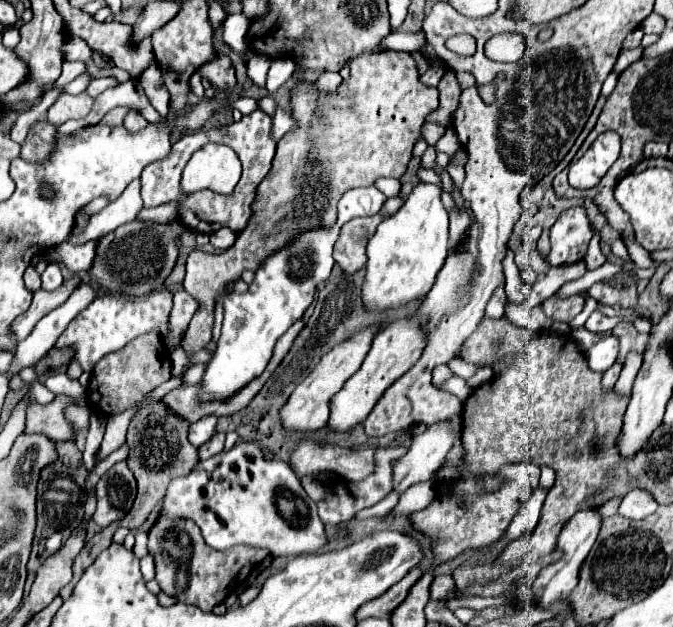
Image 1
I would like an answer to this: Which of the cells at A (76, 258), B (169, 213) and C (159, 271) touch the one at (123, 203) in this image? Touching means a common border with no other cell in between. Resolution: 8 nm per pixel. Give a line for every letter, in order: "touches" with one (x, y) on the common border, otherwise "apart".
A: touches (81, 244)
B: touches (137, 213)
C: touches (115, 229)

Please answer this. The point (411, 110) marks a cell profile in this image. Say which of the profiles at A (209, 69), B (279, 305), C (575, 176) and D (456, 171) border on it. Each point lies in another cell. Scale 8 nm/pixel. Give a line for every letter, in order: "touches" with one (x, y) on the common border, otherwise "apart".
A: apart
B: touches (314, 228)
C: apart
D: apart

